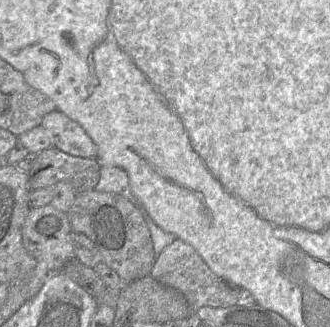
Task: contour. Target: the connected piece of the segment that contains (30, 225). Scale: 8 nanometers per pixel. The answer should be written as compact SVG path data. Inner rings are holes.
M48 204L31 208L22 228L26 250L51 272L75 259L72 228L67 213Z

